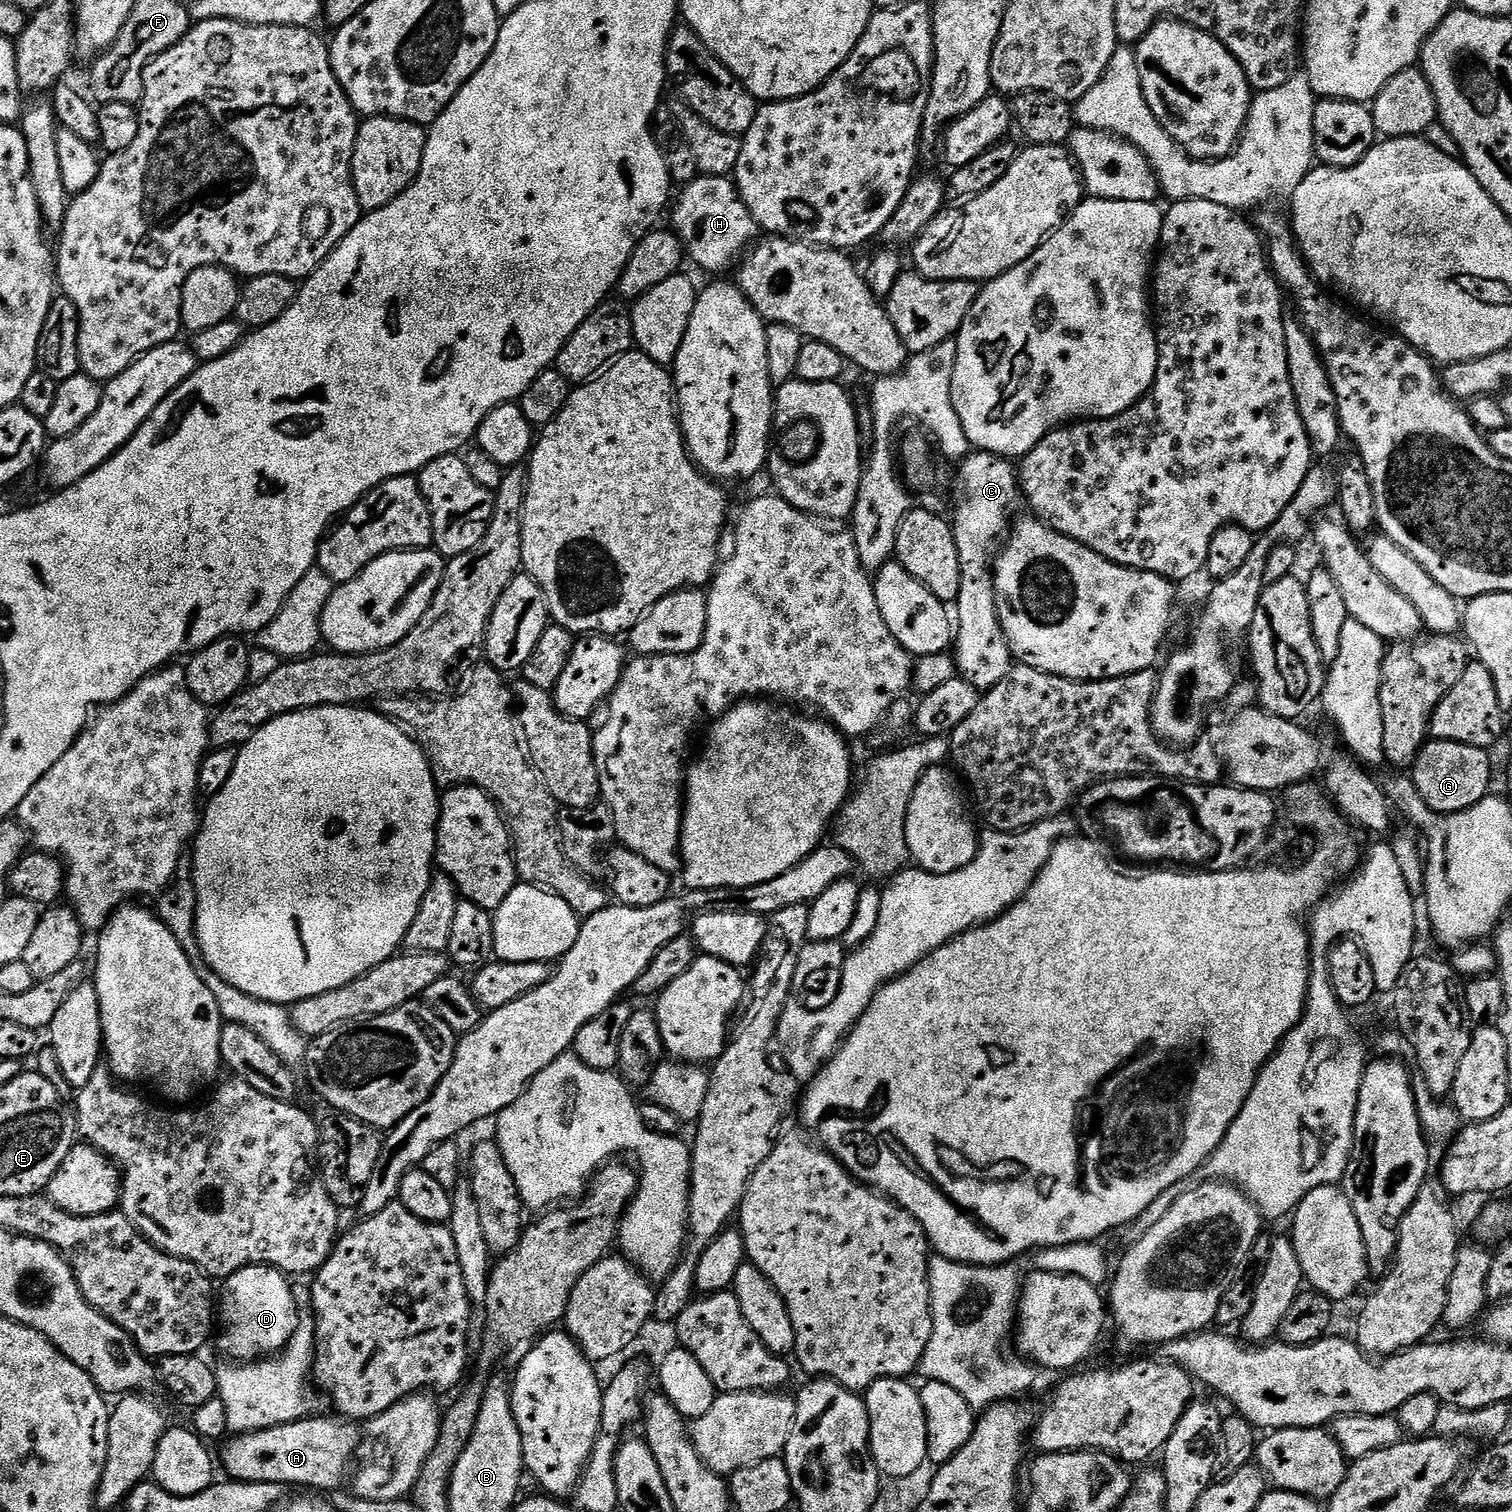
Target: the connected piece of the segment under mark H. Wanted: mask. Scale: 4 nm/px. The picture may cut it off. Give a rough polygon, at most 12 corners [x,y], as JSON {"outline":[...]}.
{"outline":[[697,175],[670,208],[687,259],[724,274],[758,229],[726,176]]}

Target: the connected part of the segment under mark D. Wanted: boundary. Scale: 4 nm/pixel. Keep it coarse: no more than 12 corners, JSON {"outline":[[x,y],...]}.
{"outline":[[251,1264],[223,1281],[220,1348],[256,1362],[296,1329],[293,1285]]}

